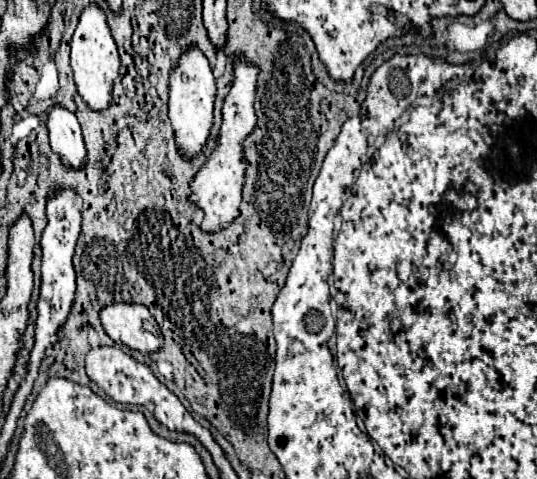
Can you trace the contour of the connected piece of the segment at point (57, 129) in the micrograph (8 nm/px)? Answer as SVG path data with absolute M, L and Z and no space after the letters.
M55 104L47 110L47 128L51 148L61 156L63 164L71 168L81 168L85 164L85 144L75 114Z

